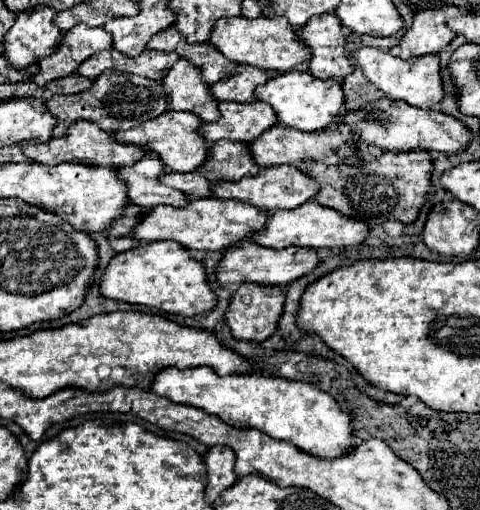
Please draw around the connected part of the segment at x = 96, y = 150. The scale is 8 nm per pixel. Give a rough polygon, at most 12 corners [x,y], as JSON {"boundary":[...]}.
{"boundary":[[70,124],[66,136],[24,142],[42,164],[126,166],[144,148],[118,144],[98,124]]}

